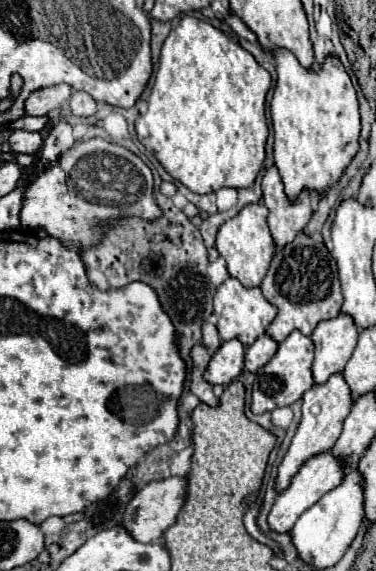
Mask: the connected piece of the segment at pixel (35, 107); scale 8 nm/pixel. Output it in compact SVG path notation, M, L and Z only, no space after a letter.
M58 84L58 86L36 90L28 96L24 104L24 114L26 116L46 116L54 108L60 108L64 100L70 98L70 94L72 94L70 84Z

